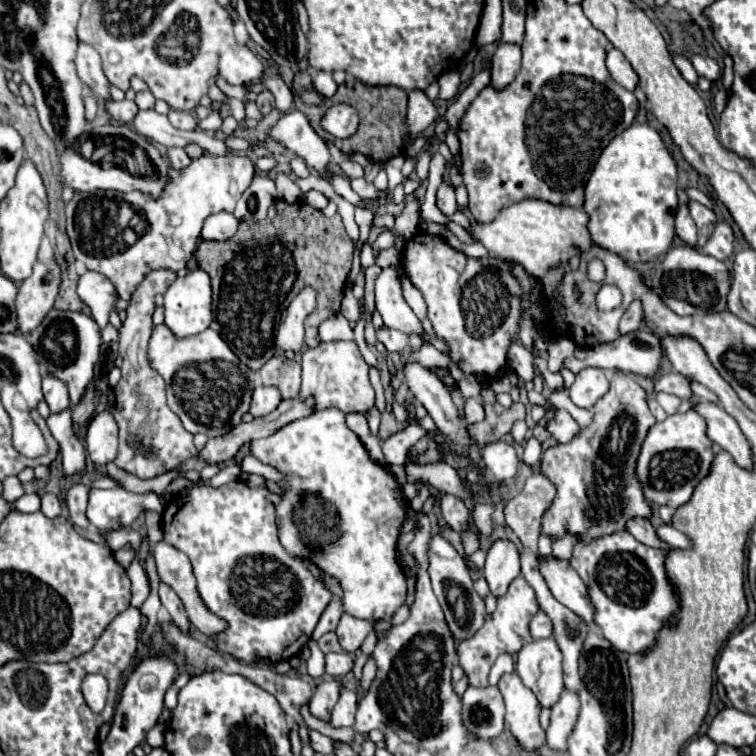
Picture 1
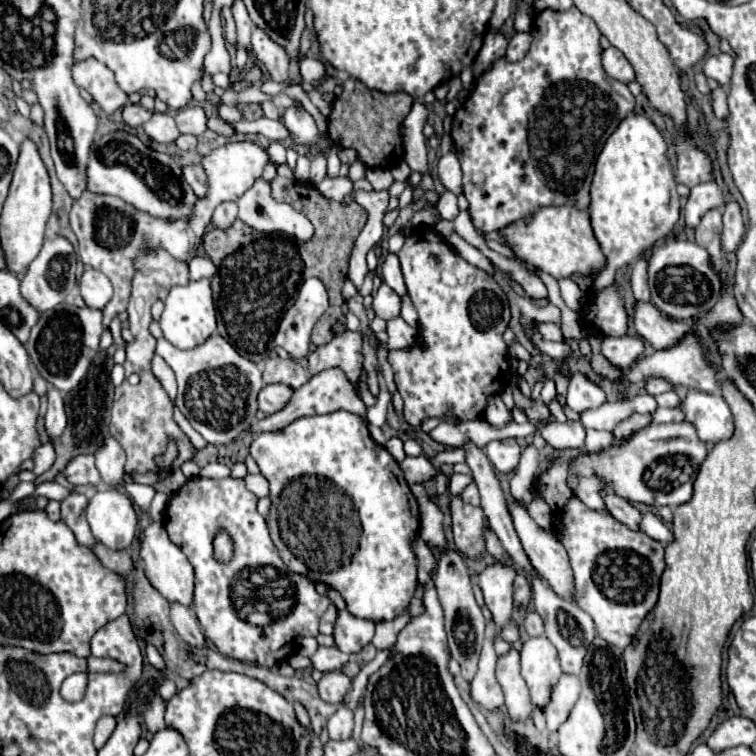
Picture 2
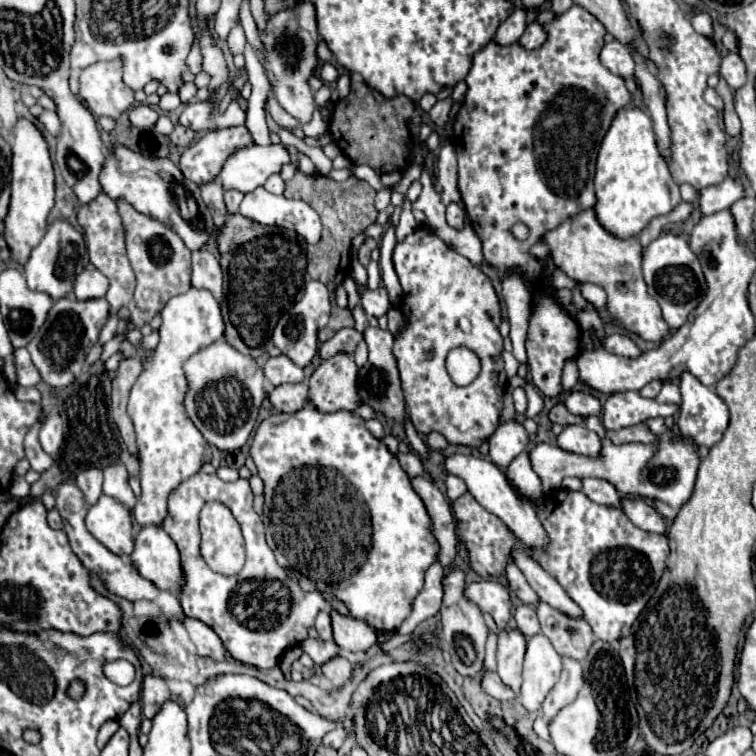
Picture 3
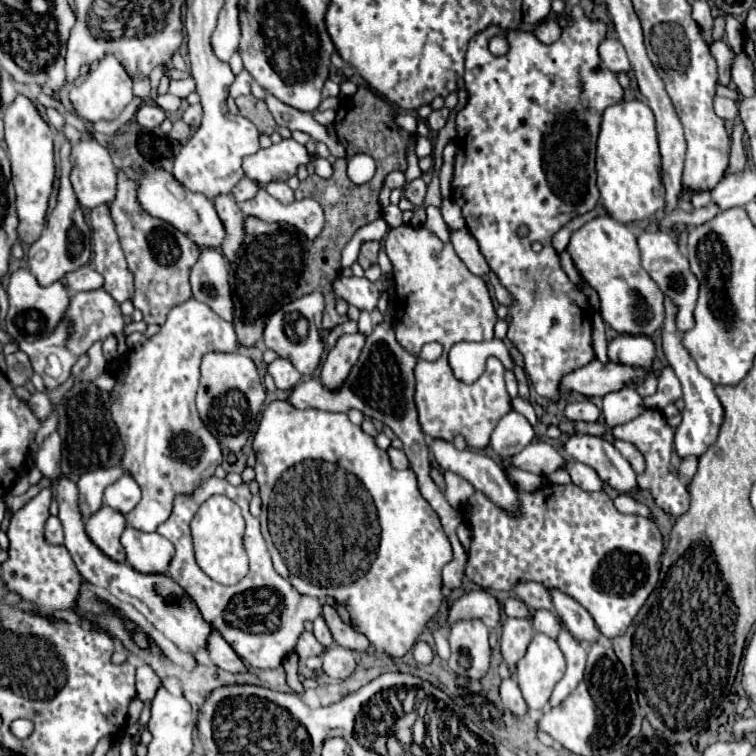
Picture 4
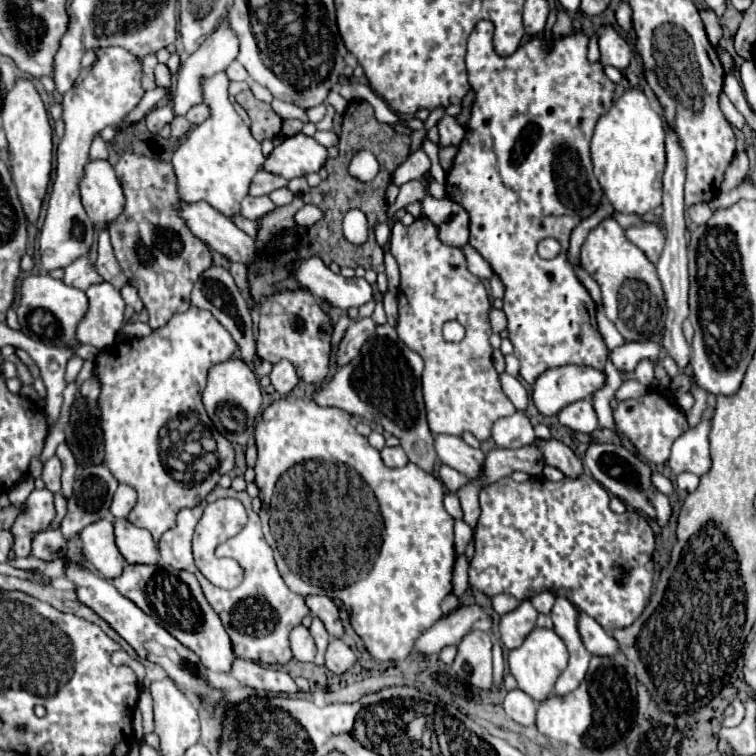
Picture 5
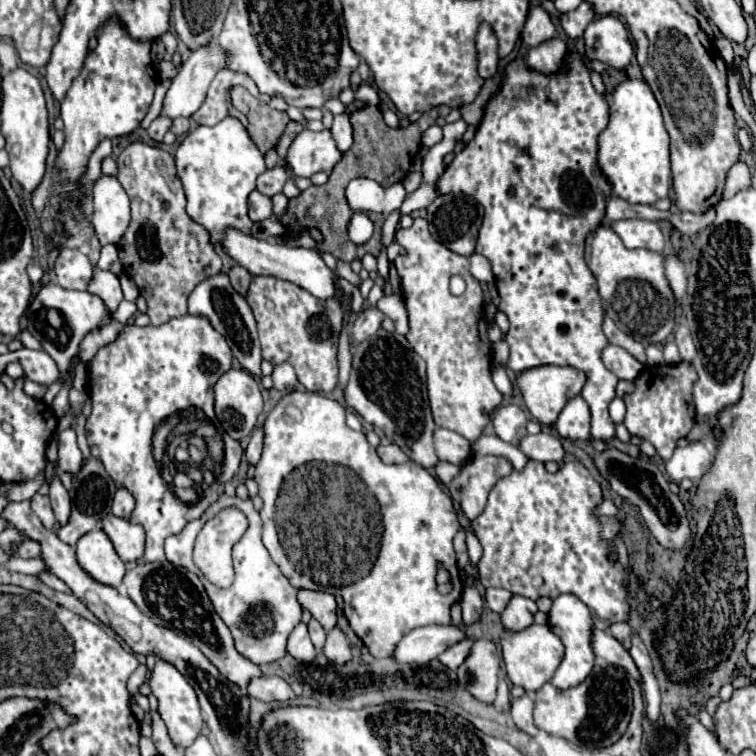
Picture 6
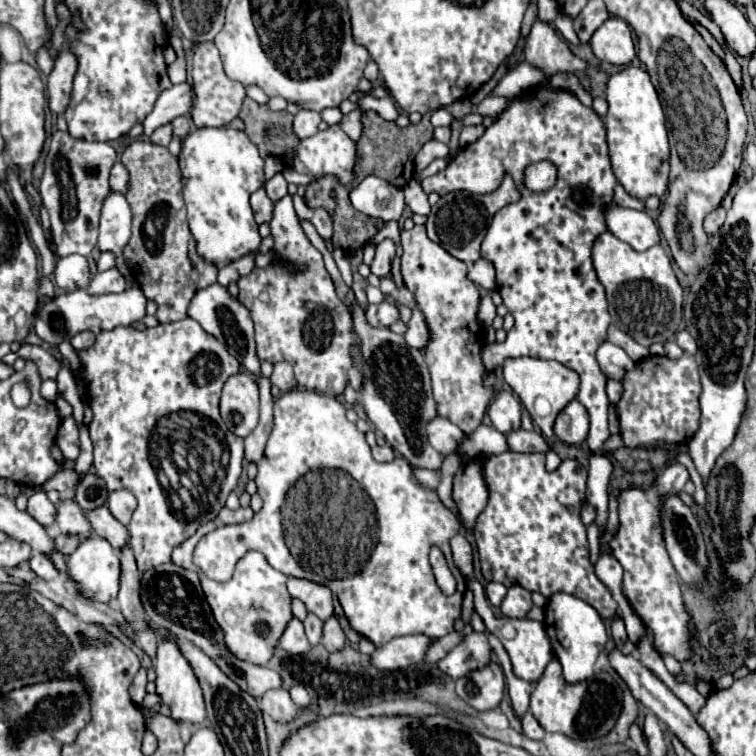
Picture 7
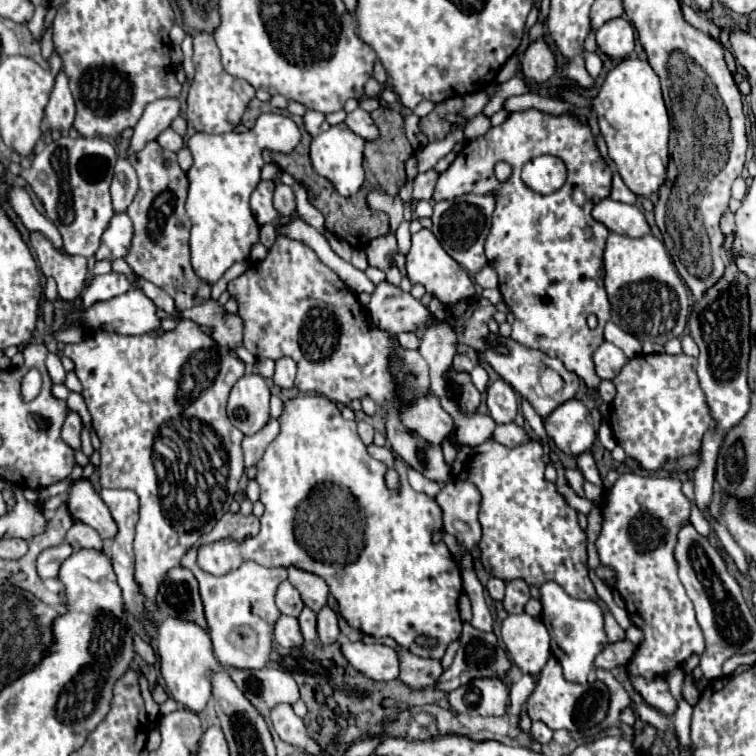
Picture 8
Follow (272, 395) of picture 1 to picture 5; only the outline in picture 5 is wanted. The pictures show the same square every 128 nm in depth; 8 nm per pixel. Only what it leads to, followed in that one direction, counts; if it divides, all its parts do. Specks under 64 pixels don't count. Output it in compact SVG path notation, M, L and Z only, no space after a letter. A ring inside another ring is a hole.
M390 324L376 326L374 336L362 346L360 356L354 358L348 366L338 368L338 372L322 386L312 392L312 400L318 406L340 408L352 416L360 416L364 420L374 420L384 430L394 434L400 440L408 460L418 468L432 472L436 464L434 452L434 436L428 430L424 400L422 400L422 358L400 342L396 328ZM458 556L454 564L454 574L452 574L452 594L462 596L468 588L468 560L466 556Z

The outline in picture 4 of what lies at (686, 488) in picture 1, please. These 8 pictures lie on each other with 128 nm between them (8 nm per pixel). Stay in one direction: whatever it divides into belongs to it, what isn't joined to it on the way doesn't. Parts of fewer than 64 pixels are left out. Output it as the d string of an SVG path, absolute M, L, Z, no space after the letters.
M536 440L528 444L520 454L504 460L504 466L510 466L510 464L538 476L550 476L552 472L566 466L566 458L552 444Z

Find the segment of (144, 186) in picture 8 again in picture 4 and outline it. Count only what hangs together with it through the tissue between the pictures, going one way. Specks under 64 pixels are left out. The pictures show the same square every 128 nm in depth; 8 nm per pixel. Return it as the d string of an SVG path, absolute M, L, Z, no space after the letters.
M124 170L118 172L118 192L110 204L110 212L116 222L116 232L120 236L128 268L136 278L132 304L144 314L146 324L162 324L172 306L178 306L192 296L188 278L196 258L200 256L200 248L176 228L168 226L168 222L160 222L140 210L140 204L136 202L136 182L132 182Z

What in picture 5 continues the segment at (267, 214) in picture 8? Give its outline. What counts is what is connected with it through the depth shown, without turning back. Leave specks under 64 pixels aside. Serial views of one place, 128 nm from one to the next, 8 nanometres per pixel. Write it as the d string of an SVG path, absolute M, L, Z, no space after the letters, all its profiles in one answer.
M246 196L242 202L240 202L240 214L248 220L260 220L262 216L266 216L268 212L272 212L276 206L274 202L268 198L268 196Z

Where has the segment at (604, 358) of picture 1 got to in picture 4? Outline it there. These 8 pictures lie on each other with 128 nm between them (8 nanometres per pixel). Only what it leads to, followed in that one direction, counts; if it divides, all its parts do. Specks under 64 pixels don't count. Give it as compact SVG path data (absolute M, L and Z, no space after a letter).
M618 334L608 344L608 358L612 362L622 362L628 366L650 368L654 360L654 344L648 336Z

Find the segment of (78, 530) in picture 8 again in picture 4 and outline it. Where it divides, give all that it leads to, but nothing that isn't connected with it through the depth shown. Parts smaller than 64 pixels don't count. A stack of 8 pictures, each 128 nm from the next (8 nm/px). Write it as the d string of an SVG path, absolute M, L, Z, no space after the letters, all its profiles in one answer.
M58 432L44 438L40 444L40 450L36 454L36 466L46 478L58 478L60 474L60 462L62 457L62 439Z

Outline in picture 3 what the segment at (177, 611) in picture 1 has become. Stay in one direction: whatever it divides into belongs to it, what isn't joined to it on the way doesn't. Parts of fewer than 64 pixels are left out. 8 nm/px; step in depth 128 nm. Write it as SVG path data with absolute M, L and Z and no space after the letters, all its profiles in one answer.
M184 618L182 624L200 656L208 656L212 660L224 660L224 654L226 654L224 644L220 642L220 638L216 636L216 632L212 628L208 628L206 624L202 624L200 620L194 620L194 618Z

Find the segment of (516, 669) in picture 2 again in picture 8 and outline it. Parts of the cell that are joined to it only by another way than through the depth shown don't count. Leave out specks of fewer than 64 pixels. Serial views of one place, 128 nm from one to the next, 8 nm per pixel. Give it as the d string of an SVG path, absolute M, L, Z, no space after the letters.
M524 580L506 582L506 596L502 604L508 614L522 614L528 600L530 600L530 588Z

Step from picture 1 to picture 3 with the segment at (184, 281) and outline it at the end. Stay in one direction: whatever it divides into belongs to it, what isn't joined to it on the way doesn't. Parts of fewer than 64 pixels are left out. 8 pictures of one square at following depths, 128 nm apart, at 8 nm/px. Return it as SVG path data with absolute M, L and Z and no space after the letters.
M190 288L166 302L162 308L162 326L158 332L160 344L154 350L154 356L144 360L144 372L138 376L128 402L128 414L136 426L142 466L142 496L136 502L132 514L142 526L162 524L164 514L168 514L166 502L170 492L180 482L196 474L200 466L212 458L210 444L204 442L202 434L196 430L196 426L192 426L182 404L186 390L182 362L224 336L220 306L212 292Z

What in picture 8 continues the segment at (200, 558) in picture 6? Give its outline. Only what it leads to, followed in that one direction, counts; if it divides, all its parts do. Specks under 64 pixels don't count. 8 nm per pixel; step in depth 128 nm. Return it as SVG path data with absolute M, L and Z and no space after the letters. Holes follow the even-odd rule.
M296 396L292 400L286 400L284 402L284 410L278 418L280 422L280 434L270 442L270 446L266 448L262 460L256 464L256 482L260 484L260 500L264 502L264 514L260 518L260 532L256 536L246 536L242 542L234 540L234 538L224 538L224 540L216 540L216 542L208 542L208 544L202 544L200 550L198 550L198 566L202 570L206 570L208 574L214 574L214 576L224 576L232 570L236 570L244 560L254 560L262 566L270 566L270 568L278 568L278 566L296 566L300 570L306 570L306 572L312 572L320 578L326 580L326 584L330 586L330 594L338 600L340 604L340 614L344 616L344 620L352 626L352 628L360 628L360 632L368 634L368 636L376 636L376 638L382 638L382 636L390 636L394 638L402 648L410 650L412 654L416 656L422 656L422 658L442 658L444 656L444 650L446 646L460 638L460 632L462 632L462 620L460 620L460 614L458 614L458 598L462 594L462 584L460 584L460 568L456 564L456 560L452 558L448 546L444 542L440 544L432 544L432 532L444 532L444 526L442 526L442 510L440 506L436 504L434 498L422 494L422 492L416 492L412 490L412 486L408 484L406 480L406 472L408 472L408 464L402 462L400 458L396 458L394 462L394 470L398 472L400 476L400 488L398 490L392 490L386 486L386 470L388 466L374 460L368 452L366 452L366 446L364 442L360 440L358 432L356 432L356 422L354 420L344 420L338 406L328 400L326 396ZM350 528L352 528L352 560L350 560ZM418 636L430 636L434 640L438 640L438 644L434 648L424 648L424 646L418 646L414 640Z

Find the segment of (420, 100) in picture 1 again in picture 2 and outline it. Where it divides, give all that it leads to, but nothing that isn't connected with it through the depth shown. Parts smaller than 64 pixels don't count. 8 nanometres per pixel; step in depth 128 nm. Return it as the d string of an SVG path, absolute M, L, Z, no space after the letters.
M414 100L414 106L410 114L404 120L402 138L404 138L404 160L414 172L426 174L428 172L428 160L426 160L426 136L422 134L422 128L428 120L428 110L420 100Z

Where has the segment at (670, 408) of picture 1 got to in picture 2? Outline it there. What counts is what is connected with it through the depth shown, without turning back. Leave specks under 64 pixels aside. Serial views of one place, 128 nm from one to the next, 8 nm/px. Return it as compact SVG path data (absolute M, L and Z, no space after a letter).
M664 392L664 394L658 394L656 396L656 402L662 408L674 408L674 406L680 404L680 398L678 398L676 392Z

